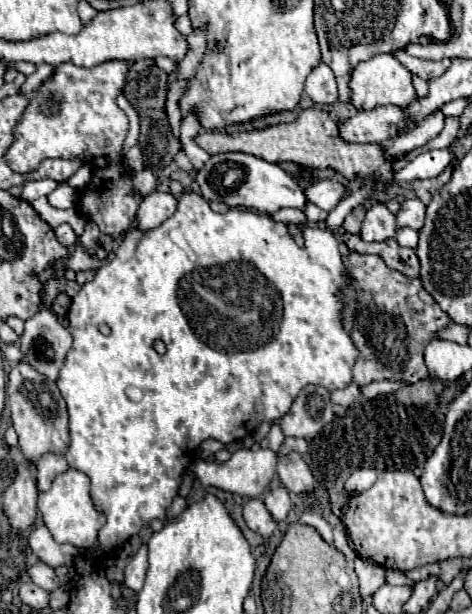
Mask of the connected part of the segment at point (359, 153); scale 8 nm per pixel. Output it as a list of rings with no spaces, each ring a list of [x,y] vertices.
[[[308,108],[300,114],[298,120],[290,124],[278,124],[266,130],[254,130],[254,132],[236,132],[236,134],[224,134],[224,132],[202,132],[196,136],[196,142],[208,152],[208,154],[220,154],[220,152],[244,152],[252,154],[256,158],[262,158],[266,162],[296,162],[300,166],[308,168],[332,168],[334,172],[342,174],[348,180],[362,178],[362,180],[390,180],[392,168],[390,160],[384,158],[382,146],[378,144],[348,144],[338,138],[336,120],[328,116],[322,110]]]

